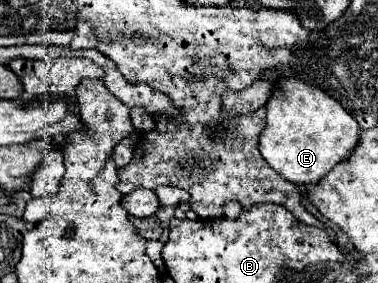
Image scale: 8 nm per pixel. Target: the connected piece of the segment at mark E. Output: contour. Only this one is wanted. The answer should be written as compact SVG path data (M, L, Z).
M279 79L265 105L267 125L259 135L263 159L295 185L317 183L357 145L357 121L327 93L299 79Z

